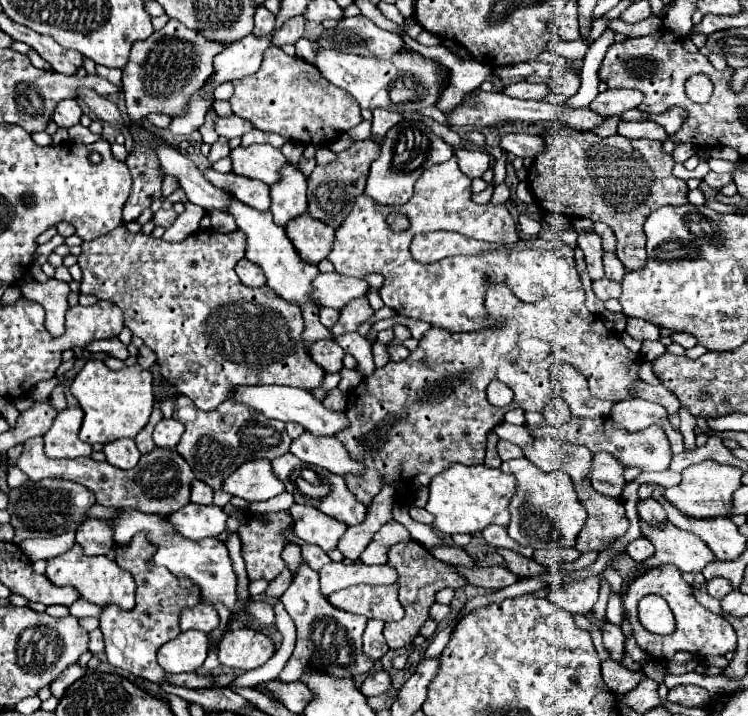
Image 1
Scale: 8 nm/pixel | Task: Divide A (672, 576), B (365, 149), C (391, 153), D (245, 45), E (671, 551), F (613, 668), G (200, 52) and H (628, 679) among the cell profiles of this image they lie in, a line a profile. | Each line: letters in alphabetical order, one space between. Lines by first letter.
A
B
C
D
E
F H
G

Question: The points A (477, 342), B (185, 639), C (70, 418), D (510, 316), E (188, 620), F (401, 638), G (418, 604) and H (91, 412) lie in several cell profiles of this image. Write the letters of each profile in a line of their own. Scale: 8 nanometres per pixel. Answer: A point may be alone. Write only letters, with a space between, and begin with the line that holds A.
A D
B
C
E
F G
H

